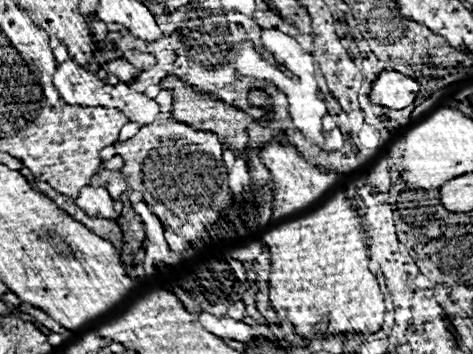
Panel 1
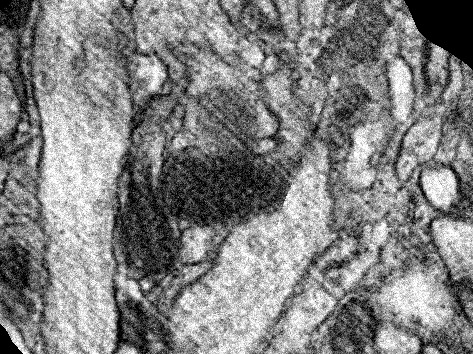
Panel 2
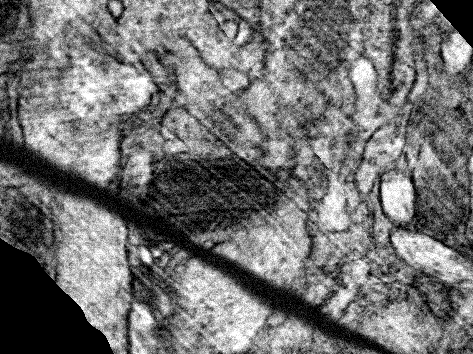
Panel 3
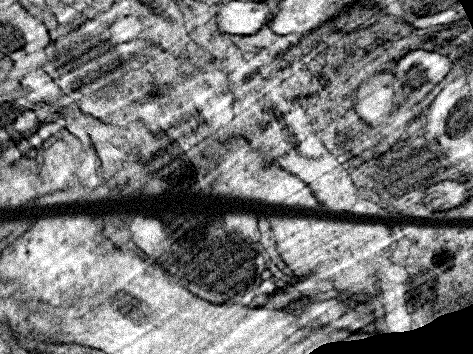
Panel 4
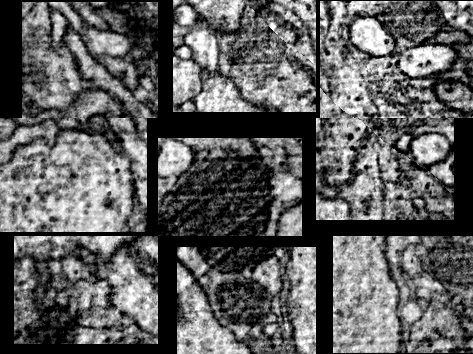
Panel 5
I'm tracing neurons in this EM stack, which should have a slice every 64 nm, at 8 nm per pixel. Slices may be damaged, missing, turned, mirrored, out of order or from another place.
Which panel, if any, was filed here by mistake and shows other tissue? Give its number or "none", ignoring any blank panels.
none

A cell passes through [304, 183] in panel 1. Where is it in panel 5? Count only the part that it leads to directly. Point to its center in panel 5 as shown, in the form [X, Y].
[343, 305]

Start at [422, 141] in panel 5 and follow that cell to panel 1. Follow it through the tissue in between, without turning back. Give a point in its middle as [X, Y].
[462, 195]

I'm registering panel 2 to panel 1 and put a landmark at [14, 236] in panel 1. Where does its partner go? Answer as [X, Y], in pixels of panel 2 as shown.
[74, 32]

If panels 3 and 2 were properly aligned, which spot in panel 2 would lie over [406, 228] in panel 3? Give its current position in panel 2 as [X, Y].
[448, 211]

